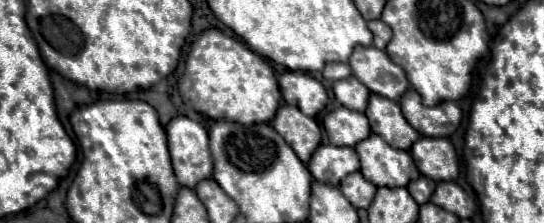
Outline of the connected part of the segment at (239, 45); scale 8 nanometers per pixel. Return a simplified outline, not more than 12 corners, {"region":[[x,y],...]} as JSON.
{"region":[[219,29],[193,41],[178,90],[209,119],[269,123],[271,65]]}

